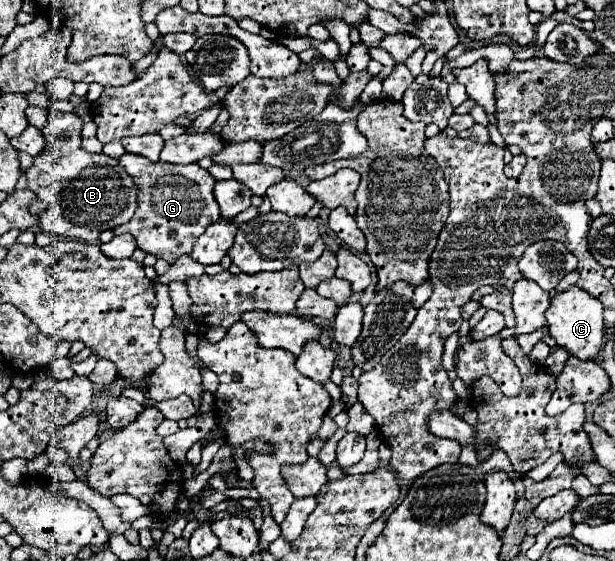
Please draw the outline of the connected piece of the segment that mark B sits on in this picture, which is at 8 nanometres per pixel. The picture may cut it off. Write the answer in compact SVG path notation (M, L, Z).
M50 113L42 131L46 147L34 157L34 165L26 171L26 189L36 195L28 209L38 217L42 231L94 243L102 231L114 229L134 215L136 191L130 175L118 167L116 159L88 153L80 147L80 127L82 121L74 113Z

